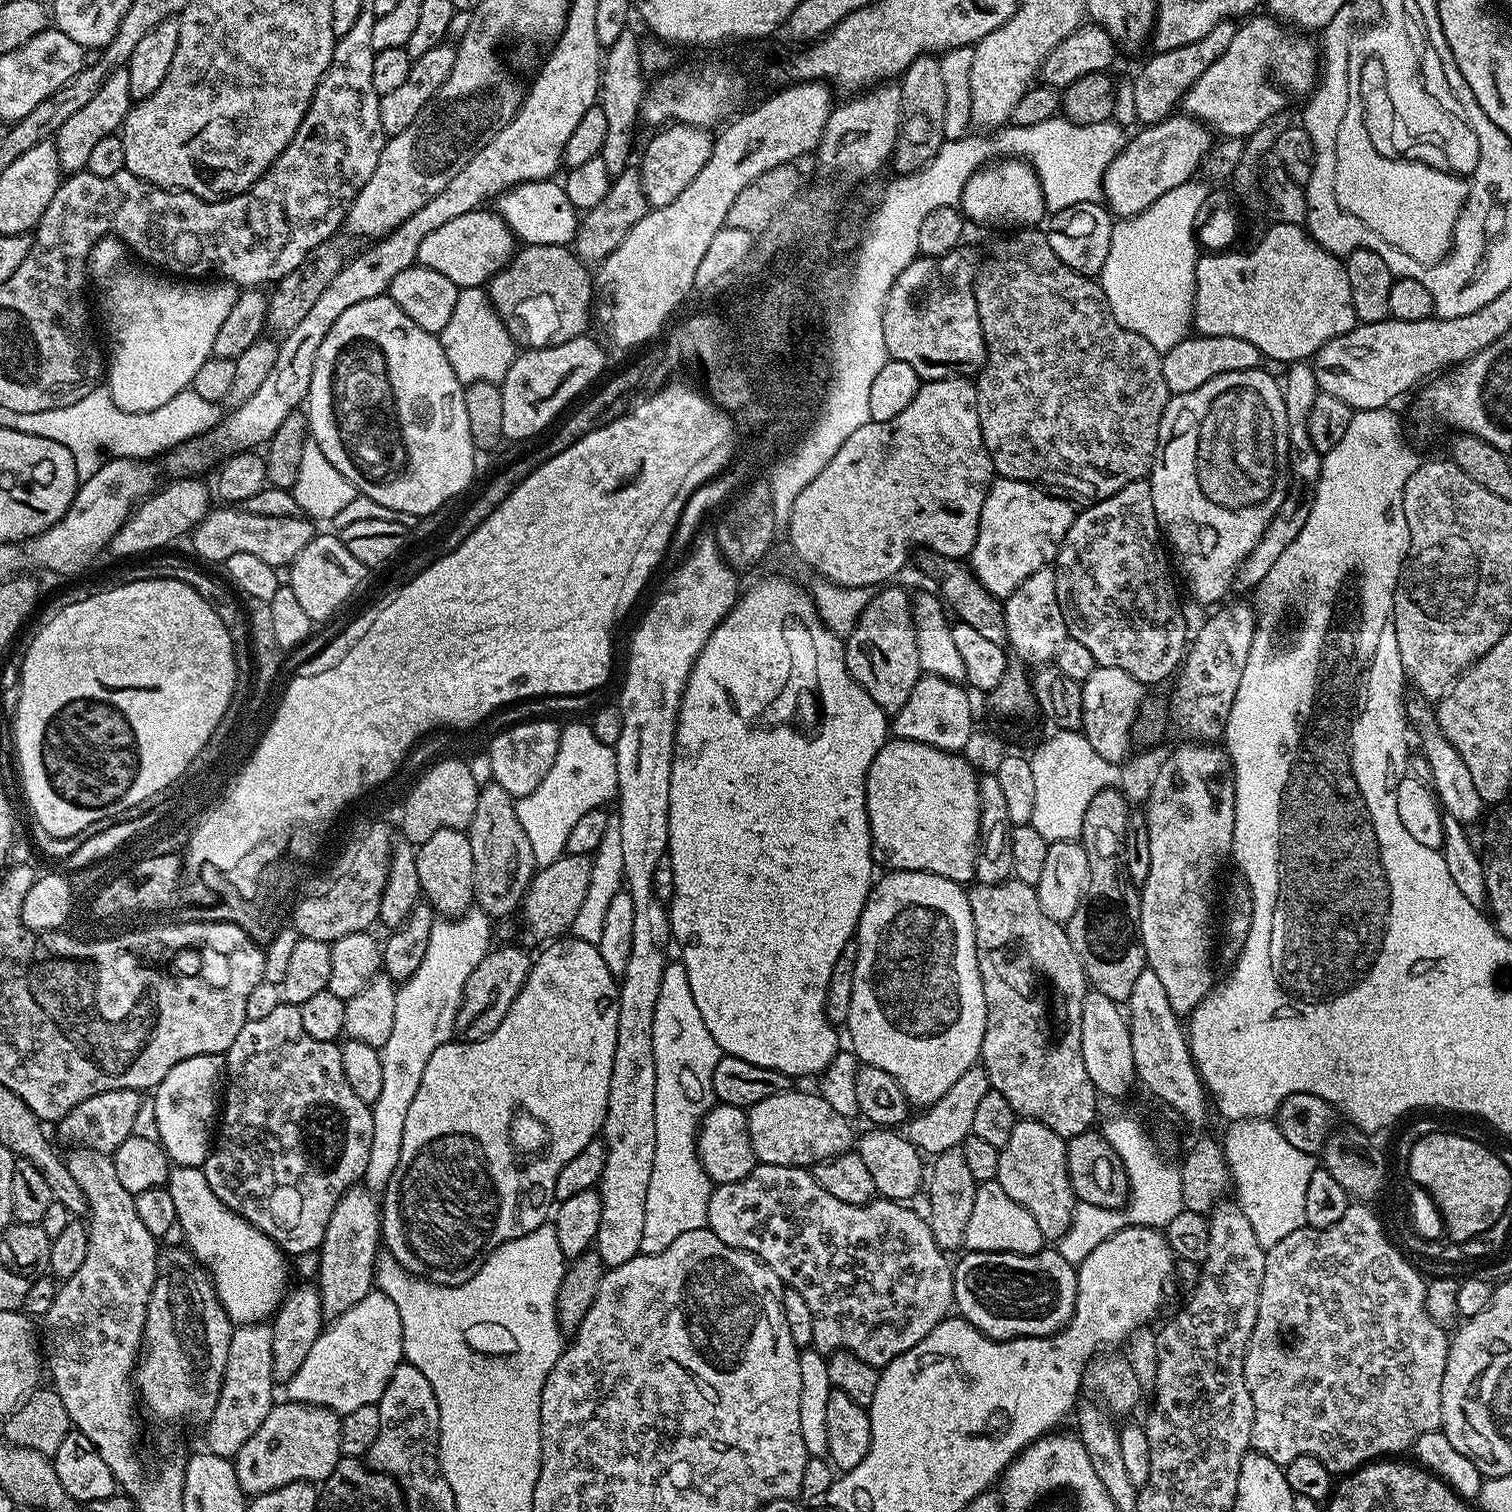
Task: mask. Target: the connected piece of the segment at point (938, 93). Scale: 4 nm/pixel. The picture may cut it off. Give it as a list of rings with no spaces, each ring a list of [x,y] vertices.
[[[929,54],[927,56],[920,56],[914,62],[910,62],[910,66],[904,73],[899,77],[898,80],[900,86],[900,93],[902,94],[902,115],[900,115],[900,132],[896,135],[896,146],[892,150],[892,154],[890,157],[890,164],[891,167],[896,167],[895,170],[897,173],[900,174],[907,174],[909,172],[916,172],[920,168],[923,168],[925,164],[930,162],[930,158],[934,158],[934,154],[937,150],[944,145],[944,131],[942,130],[942,114],[946,114],[946,90],[943,89],[942,83],[942,66],[940,65],[939,59],[935,55]]]

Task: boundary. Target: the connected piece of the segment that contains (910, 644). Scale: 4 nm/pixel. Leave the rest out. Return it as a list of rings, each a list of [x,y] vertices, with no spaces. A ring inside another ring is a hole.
[[[884,586],[880,592],[871,597],[868,605],[862,610],[854,630],[846,637],[844,661],[852,679],[856,680],[874,698],[879,708],[885,713],[895,714],[899,708],[906,706],[906,698],[910,698],[910,690],[920,681],[922,671],[918,660],[918,645],[915,637],[915,622],[912,620],[912,600],[900,588]]]

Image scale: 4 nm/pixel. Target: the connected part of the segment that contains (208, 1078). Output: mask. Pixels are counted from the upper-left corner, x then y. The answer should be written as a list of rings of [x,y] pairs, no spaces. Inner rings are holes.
[[[220,1056],[186,1058],[178,1062],[178,1066],[174,1066],[155,1088],[151,1102],[154,1118],[158,1122],[159,1141],[173,1165],[199,1168],[206,1162],[218,1124],[225,1068],[225,1061]]]

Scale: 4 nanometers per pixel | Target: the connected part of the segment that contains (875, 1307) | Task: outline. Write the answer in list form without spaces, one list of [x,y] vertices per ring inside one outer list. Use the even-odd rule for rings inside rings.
[[[757,1163],[756,1169],[744,1180],[733,1184],[717,1184],[713,1187],[712,1197],[708,1203],[707,1227],[715,1236],[722,1238],[722,1242],[726,1242],[726,1246],[741,1248],[744,1252],[751,1252],[753,1256],[763,1260],[766,1266],[770,1266],[770,1270],[774,1270],[774,1274],[778,1274],[778,1278],[784,1285],[798,1290],[798,1294],[802,1294],[802,1298],[806,1298],[806,1306],[810,1306],[810,1314],[814,1318],[811,1347],[815,1351],[831,1354],[843,1349],[846,1352],[853,1352],[855,1356],[862,1358],[862,1362],[879,1370],[885,1368],[894,1358],[898,1358],[898,1354],[906,1354],[906,1350],[918,1346],[918,1342],[922,1342],[922,1338],[926,1338],[926,1334],[930,1334],[930,1330],[934,1330],[934,1326],[942,1323],[954,1308],[952,1299],[953,1265],[944,1249],[938,1246],[938,1242],[934,1242],[934,1234],[930,1230],[927,1219],[921,1213],[919,1216],[914,1209],[908,1207],[912,1206],[905,1206],[895,1200],[883,1198],[873,1199],[867,1204],[842,1202],[842,1198],[834,1198],[834,1194],[826,1194],[826,1190],[822,1190],[822,1186],[808,1168]]]

